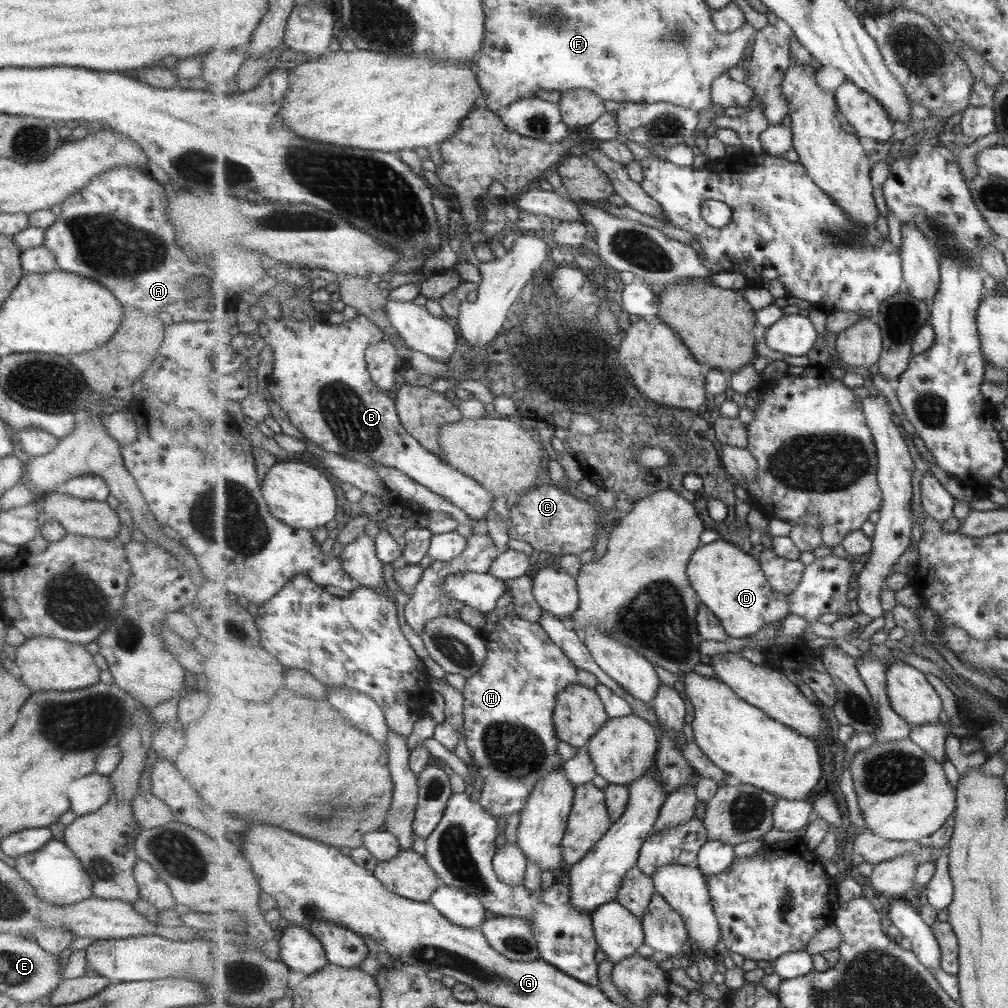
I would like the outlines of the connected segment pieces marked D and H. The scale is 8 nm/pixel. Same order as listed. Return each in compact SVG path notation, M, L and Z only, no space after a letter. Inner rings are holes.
M718 539L702 544L693 553L688 575L700 603L720 618L730 637L751 637L790 615L789 595L776 591L763 572L762 563L734 543Z
M509 609L508 614L499 620L494 620L496 627L493 632L485 632L485 640L487 640L488 657L485 661L484 667L481 668L479 674L475 674L468 678L466 689L463 692L464 696L464 742L474 759L475 767L479 770L483 780L482 796L480 803L485 810L489 811L497 819L508 819L515 813L521 813L527 809L527 803L531 799L531 794L535 791L536 786L548 776L564 766L563 758L559 754L559 740L556 733L556 726L554 723L554 712L558 705L558 696L568 686L578 683L578 676L580 668L575 666L575 663L566 655L566 652L547 634L547 631L541 626L540 621L531 622L529 619L519 618L513 614Z

